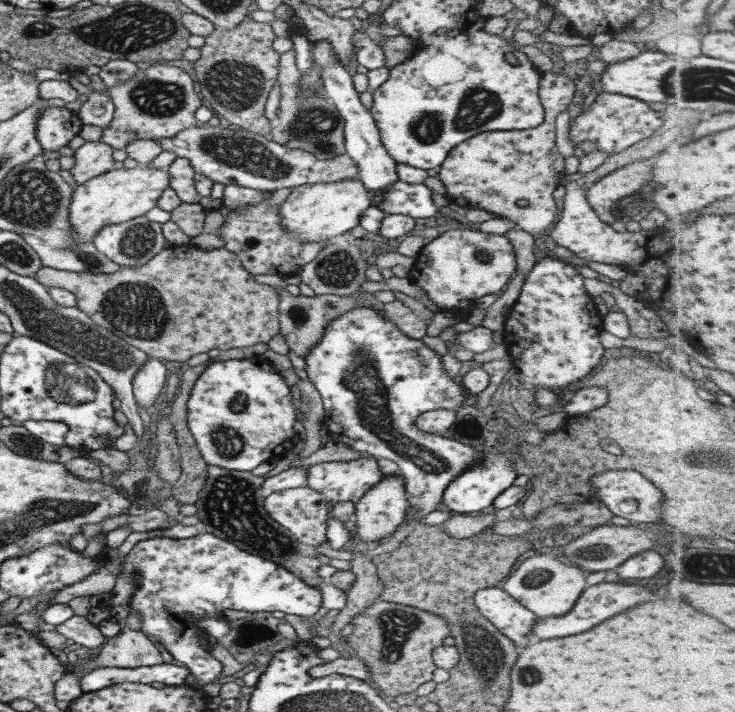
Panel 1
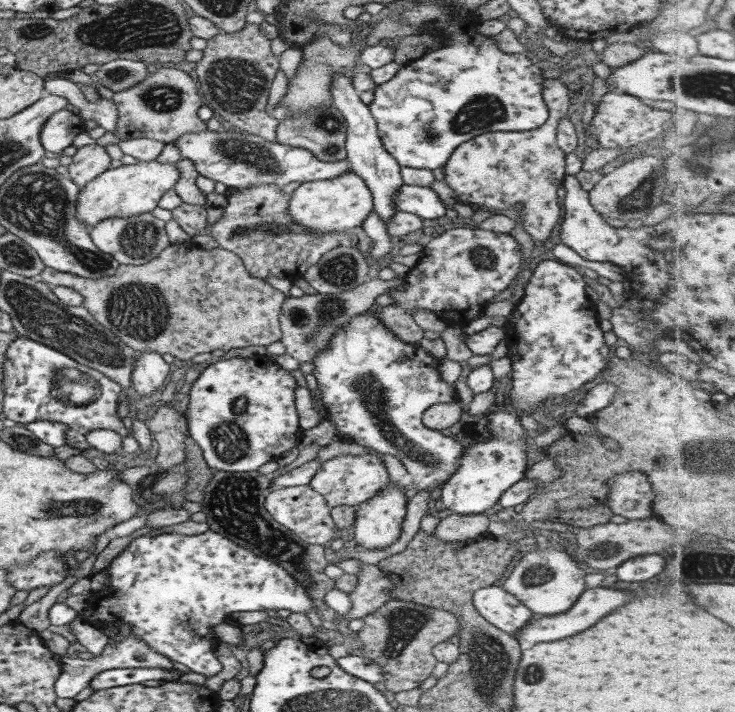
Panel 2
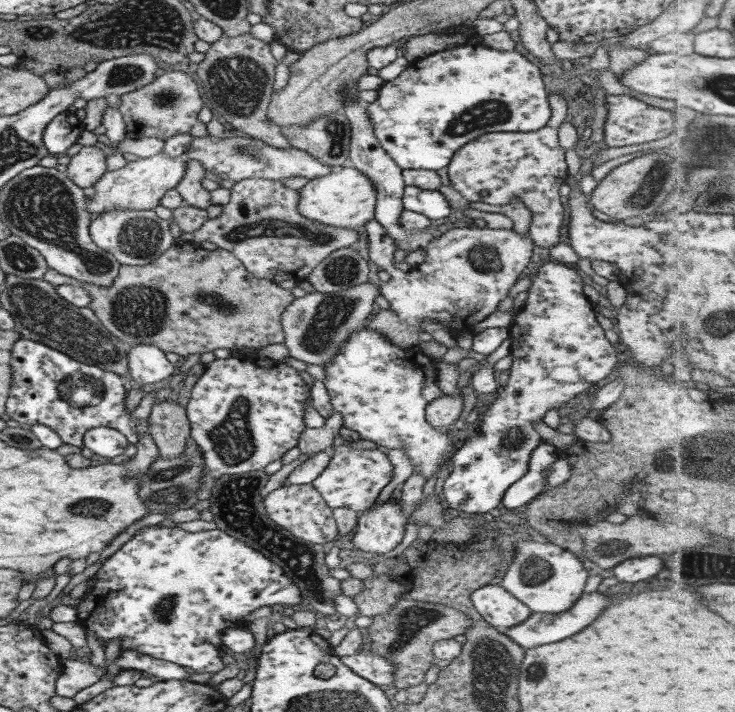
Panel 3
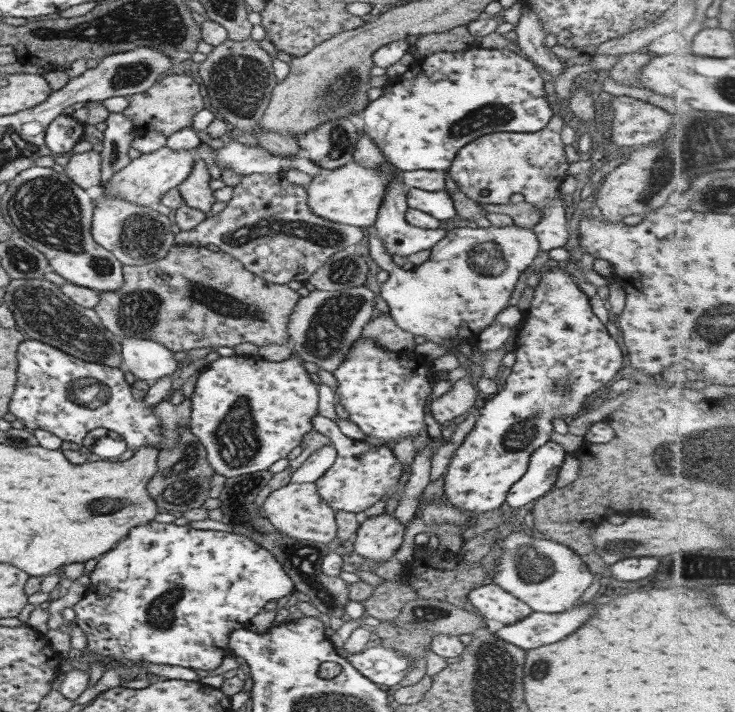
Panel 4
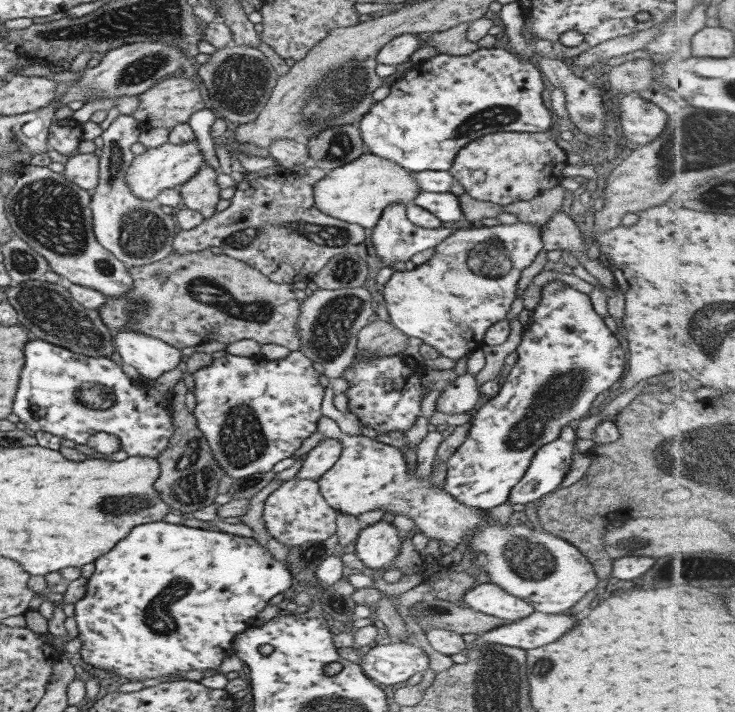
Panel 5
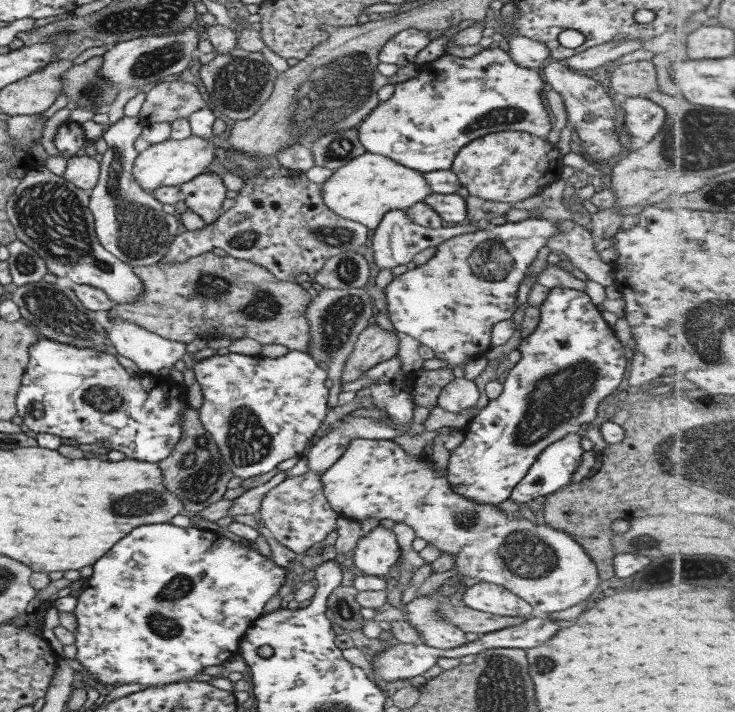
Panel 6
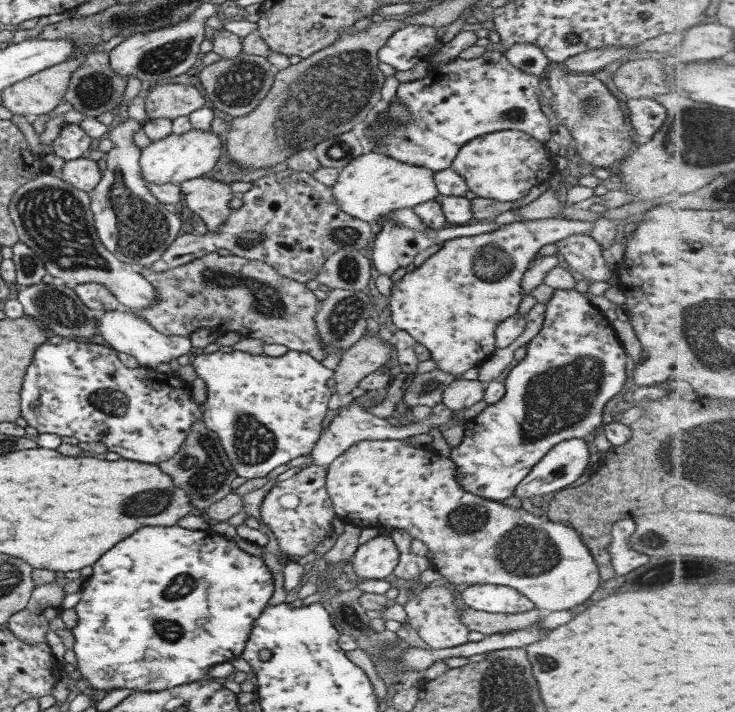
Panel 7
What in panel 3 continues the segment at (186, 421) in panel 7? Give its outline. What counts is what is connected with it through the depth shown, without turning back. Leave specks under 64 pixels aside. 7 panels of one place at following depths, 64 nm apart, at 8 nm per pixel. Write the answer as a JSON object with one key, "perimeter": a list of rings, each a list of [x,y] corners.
{"perimeter":[[[24,337],[16,341],[11,350],[11,369],[13,377],[6,412],[21,426],[46,425],[54,429],[64,443],[82,448],[86,432],[99,426],[118,430],[135,445],[140,433],[149,434],[149,418],[132,419],[132,412],[124,407],[127,392],[121,375],[78,362],[62,351]]]}

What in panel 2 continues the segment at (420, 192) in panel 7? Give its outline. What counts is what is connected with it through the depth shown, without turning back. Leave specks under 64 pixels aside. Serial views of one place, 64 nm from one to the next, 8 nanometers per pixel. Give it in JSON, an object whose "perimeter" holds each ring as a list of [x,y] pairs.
{"perimeter":[[[349,170],[340,176],[322,181],[302,183],[294,190],[289,203],[289,215],[294,222],[304,226],[310,233],[354,232],[373,210],[374,198],[364,180]]]}

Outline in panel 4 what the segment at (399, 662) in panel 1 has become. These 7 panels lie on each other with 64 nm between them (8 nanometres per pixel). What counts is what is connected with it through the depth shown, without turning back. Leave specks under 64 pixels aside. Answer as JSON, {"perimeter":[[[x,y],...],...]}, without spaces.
{"perimeter":[[[416,599],[408,602],[399,611],[398,617],[392,622],[381,621],[376,628],[371,628],[373,633],[378,634],[380,646],[393,648],[397,652],[403,652],[408,659],[414,661],[410,672],[399,682],[400,686],[414,686],[423,680],[427,672],[426,650],[431,648],[430,641],[436,635],[450,635],[459,637],[464,634],[475,635],[488,628],[486,618],[480,614],[470,613],[460,607],[456,607],[447,601],[436,599]]]}

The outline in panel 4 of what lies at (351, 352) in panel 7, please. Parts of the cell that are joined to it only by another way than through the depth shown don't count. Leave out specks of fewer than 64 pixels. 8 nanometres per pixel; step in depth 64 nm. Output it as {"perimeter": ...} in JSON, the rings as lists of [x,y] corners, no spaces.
{"perimeter":[[[377,312],[363,328],[361,336],[392,352],[407,353],[417,345],[414,335],[400,328],[390,313]]]}

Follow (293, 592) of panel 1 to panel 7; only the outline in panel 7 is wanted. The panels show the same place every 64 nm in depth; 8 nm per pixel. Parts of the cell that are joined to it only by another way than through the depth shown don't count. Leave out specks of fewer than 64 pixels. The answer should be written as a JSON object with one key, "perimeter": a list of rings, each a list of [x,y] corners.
{"perimeter":[[[146,526],[118,542],[118,546],[110,548],[93,565],[92,575],[84,582],[81,589],[82,599],[76,604],[74,610],[78,615],[78,624],[72,630],[74,636],[74,652],[78,659],[78,670],[82,678],[86,679],[90,688],[112,691],[116,688],[129,688],[134,692],[158,692],[172,689],[175,686],[185,685],[189,682],[210,679],[209,669],[217,664],[233,662],[242,656],[246,642],[250,640],[252,626],[256,618],[268,607],[268,601],[274,593],[274,580],[270,568],[264,563],[262,557],[248,554],[240,549],[232,540],[220,535],[211,529],[190,530],[174,526]]]}

